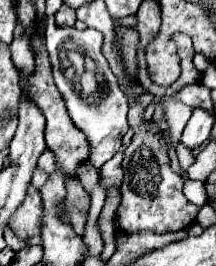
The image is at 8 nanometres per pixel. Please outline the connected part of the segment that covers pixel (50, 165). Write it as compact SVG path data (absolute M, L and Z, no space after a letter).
M46 148L46 151L40 156L37 167L45 171L48 175L54 172L56 168L55 156L48 148Z

